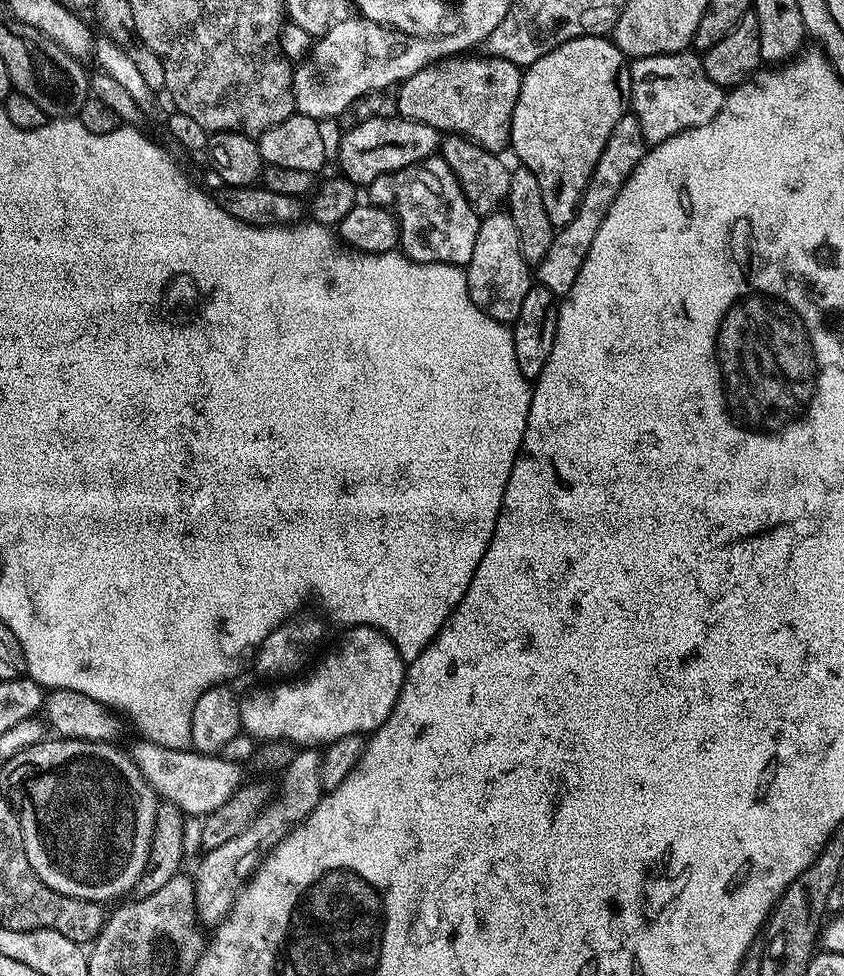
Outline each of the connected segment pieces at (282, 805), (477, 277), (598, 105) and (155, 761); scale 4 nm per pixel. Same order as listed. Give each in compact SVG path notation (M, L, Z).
M300 750L279 775L274 795L262 811L242 830L242 834L230 838L218 850L204 852L199 857L194 885L196 892L196 919L201 925L215 926L227 916L236 895L244 887L249 876L256 871L261 860L283 840L289 832L313 812L323 796L320 778L321 753L316 750Z
M497 210L481 219L478 238L474 238L474 254L470 254L466 271L468 293L474 303L486 314L490 314L490 318L511 325L518 318L518 310L522 310L526 294L534 286L534 276L520 249L514 218L510 218L507 211Z
M579 36L573 40L562 42L562 46L550 50L550 54L542 54L542 58L538 58L538 62L527 65L523 69L520 78L520 89L518 90L518 102L514 106L514 114L512 115L510 148L511 151L516 151L516 156L520 159L517 161L523 167L530 169L534 174L534 178L538 178L538 187L542 189L542 203L546 206L546 214L550 217L553 228L557 230L564 228L570 222L570 218L574 218L576 207L584 197L590 174L598 162L598 154L602 154L602 150L606 146L606 138L610 138L610 130L614 130L614 125L618 123L618 118L622 118L626 114L626 97L629 95L629 92L630 68L626 63L626 57L624 53L616 49L611 39L602 36Z
M145 738L137 739L137 741L137 744L130 748L134 766L138 766L142 778L156 791L157 797L161 801L178 806L185 817L203 818L209 816L211 812L218 810L218 806L222 806L222 802L226 802L226 798L234 795L237 788L241 787L241 769L233 764L231 759L219 760L221 758L219 755L205 754L195 750L174 750L166 746L158 746Z

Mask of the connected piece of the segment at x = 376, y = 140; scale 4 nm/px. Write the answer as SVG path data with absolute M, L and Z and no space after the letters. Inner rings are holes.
M399 115L372 116L356 124L340 140L340 149L335 149L334 160L340 163L339 171L345 180L357 186L367 186L374 178L402 170L433 155L439 149L441 133L434 126L417 120L405 120Z

